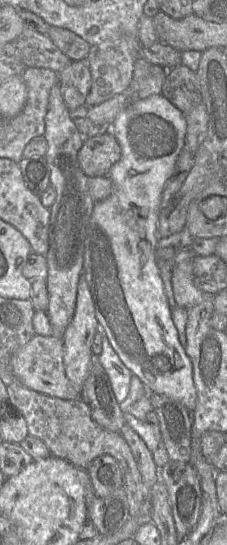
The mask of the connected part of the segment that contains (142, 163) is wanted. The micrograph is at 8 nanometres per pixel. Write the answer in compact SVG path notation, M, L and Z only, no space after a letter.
M161 94L131 102L116 116L110 132L120 145L121 157L108 173L113 183L112 193L106 199L95 202L88 222L81 275L91 292L99 331L106 336L122 363L149 391L174 399L194 412L197 391L193 380L193 365L179 341L172 319L172 308L156 262L161 195L185 148L186 129L185 115Z

